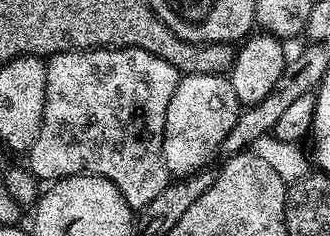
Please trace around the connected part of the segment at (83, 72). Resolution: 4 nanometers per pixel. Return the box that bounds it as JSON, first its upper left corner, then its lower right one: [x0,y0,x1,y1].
[28,49,180,211]

